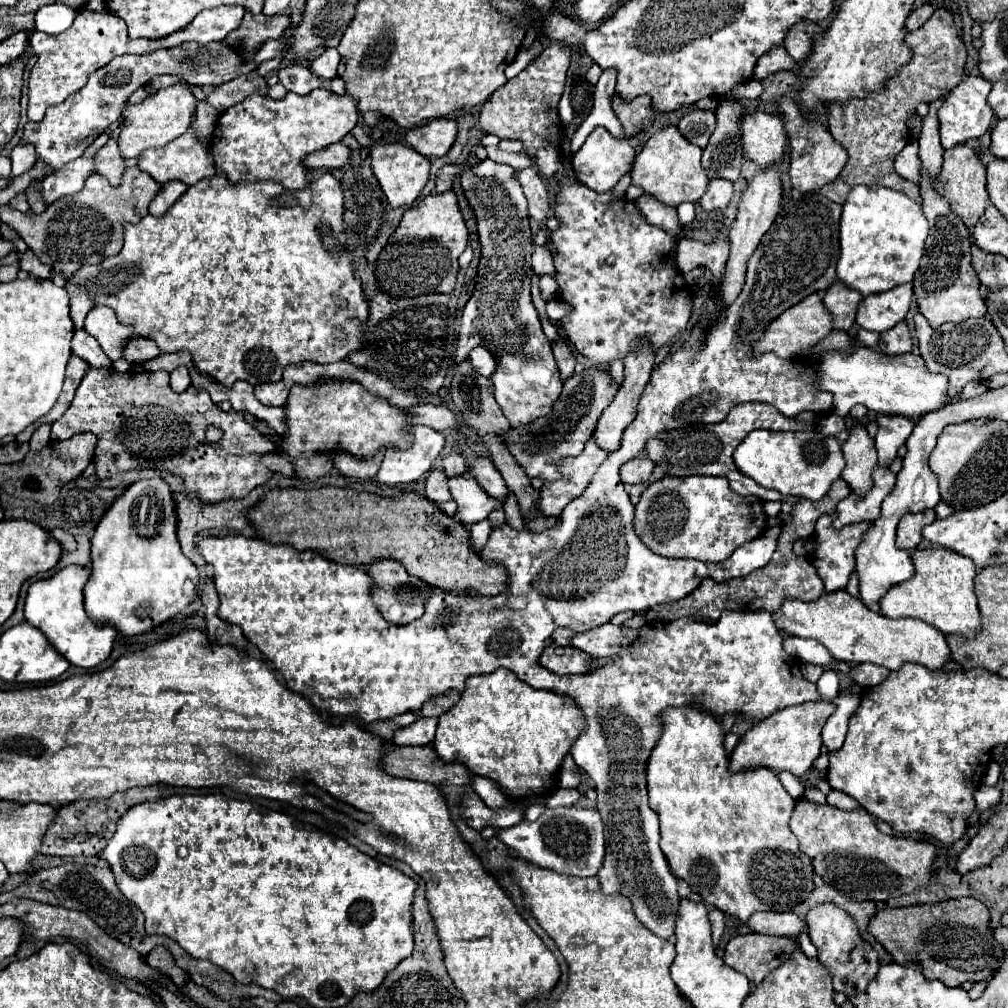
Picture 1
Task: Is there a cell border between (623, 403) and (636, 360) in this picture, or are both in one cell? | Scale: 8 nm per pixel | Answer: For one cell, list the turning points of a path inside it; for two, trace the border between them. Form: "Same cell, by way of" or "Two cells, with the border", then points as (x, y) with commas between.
Same cell, by way of (629, 382)

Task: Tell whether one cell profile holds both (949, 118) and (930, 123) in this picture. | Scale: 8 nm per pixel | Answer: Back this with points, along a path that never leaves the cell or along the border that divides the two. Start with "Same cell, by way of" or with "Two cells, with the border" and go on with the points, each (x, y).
Two cells, with the border (944, 99), (943, 106), (938, 110), (937, 113), (939, 120), (939, 135), (941, 138), (942, 148), (944, 149)

